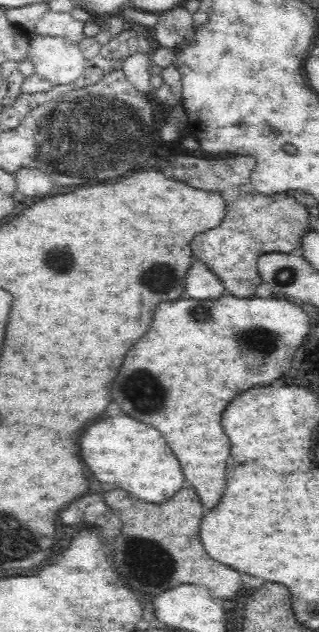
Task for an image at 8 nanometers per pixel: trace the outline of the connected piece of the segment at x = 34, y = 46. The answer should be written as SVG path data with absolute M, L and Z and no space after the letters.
M32 37L29 55L35 73L52 86L74 85L78 79L85 77L86 59L77 46L68 45L62 38Z

